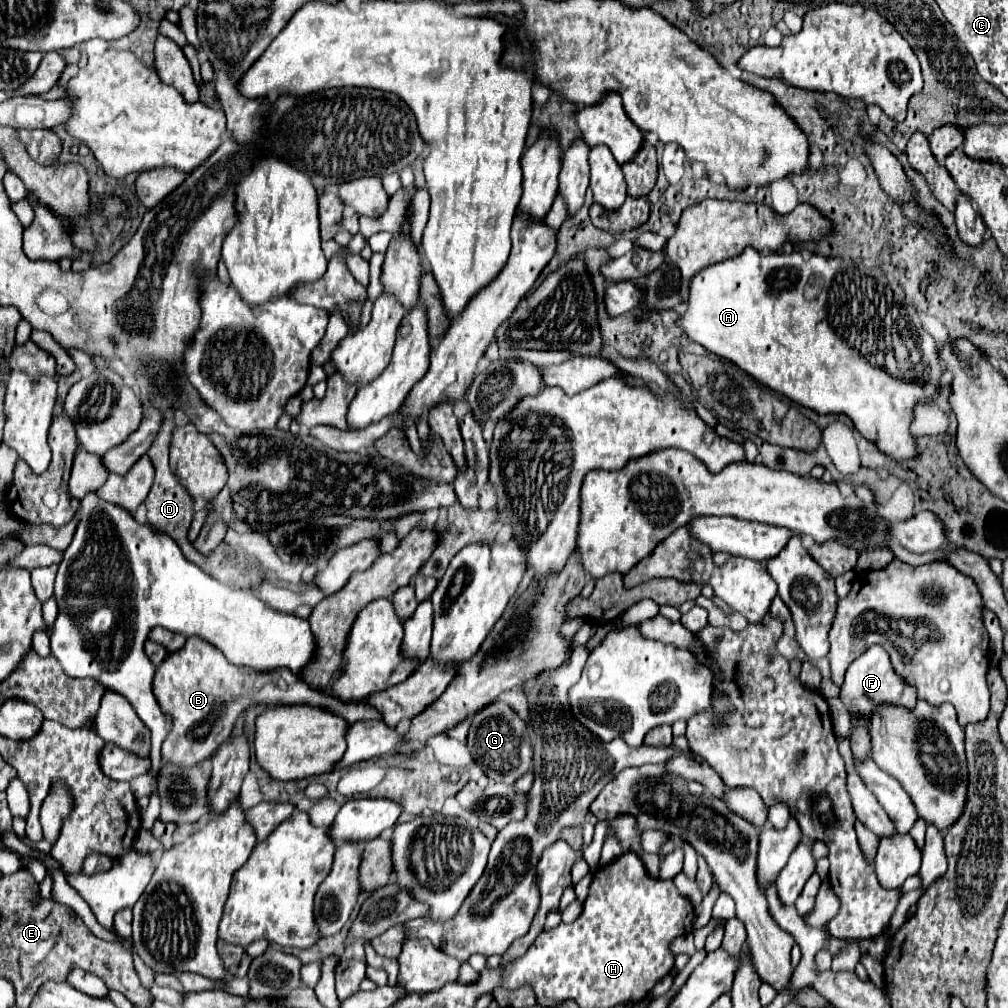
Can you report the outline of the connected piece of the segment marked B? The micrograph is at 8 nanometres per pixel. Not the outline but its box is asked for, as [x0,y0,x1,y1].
[154,638,382,766]

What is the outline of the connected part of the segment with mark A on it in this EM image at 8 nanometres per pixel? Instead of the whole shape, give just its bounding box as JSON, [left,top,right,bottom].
[680,248,944,462]

